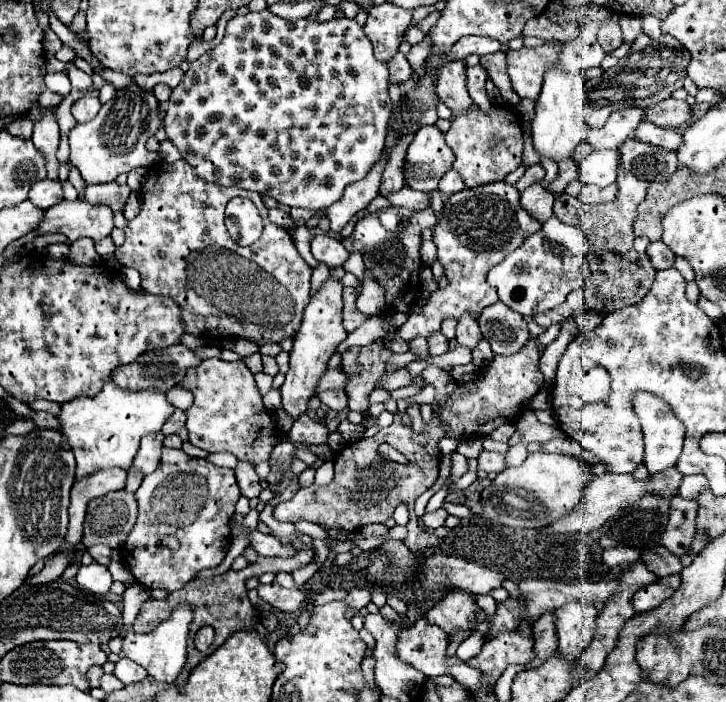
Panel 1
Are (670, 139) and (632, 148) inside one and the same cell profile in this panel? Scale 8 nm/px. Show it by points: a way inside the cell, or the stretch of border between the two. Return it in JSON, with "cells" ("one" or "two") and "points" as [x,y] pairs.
{"cells":"two","points":[[634,135],[635,138],[645,141],[647,142],[647,144],[653,144],[653,146],[656,147],[666,148],[667,150],[676,153]]}

